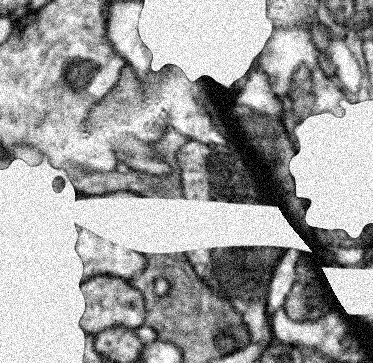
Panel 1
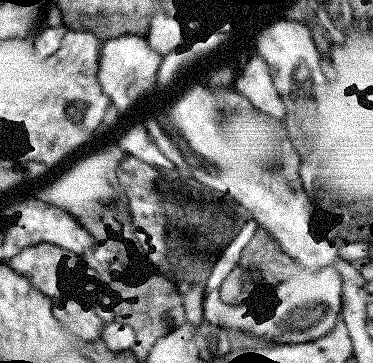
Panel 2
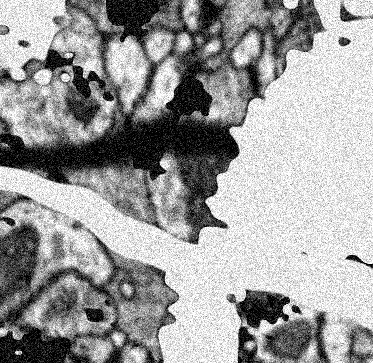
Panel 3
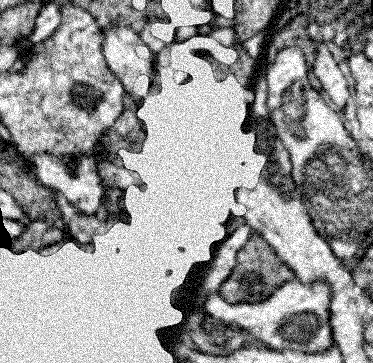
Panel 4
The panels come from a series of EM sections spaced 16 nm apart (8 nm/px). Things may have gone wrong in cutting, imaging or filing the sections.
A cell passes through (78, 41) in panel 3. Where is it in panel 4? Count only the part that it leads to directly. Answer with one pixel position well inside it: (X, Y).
(65, 88)

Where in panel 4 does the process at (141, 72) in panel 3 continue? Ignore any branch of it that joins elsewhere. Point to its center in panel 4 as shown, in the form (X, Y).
(125, 55)

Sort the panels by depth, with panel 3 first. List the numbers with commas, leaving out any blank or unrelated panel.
3, 4, 1, 2

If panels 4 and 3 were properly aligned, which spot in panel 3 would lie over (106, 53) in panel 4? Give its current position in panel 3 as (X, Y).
(106, 60)

